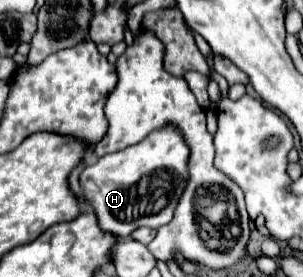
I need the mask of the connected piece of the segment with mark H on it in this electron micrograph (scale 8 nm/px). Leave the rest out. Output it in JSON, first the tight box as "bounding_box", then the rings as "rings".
{"bounding_box":[80,126,190,240],"rings":[[[166,126],[162,130],[154,130],[150,132],[142,142],[138,142],[136,146],[128,146],[120,152],[112,152],[106,154],[102,158],[98,158],[96,164],[86,166],[80,174],[80,186],[84,190],[84,200],[92,206],[92,210],[96,212],[98,218],[98,226],[104,232],[110,232],[112,236],[116,236],[116,240],[120,238],[128,238],[136,228],[140,226],[150,226],[150,228],[160,228],[164,224],[168,224],[172,220],[174,208],[178,204],[178,198],[188,182],[188,156],[190,150],[182,138],[182,134],[178,134],[176,128]]]}

